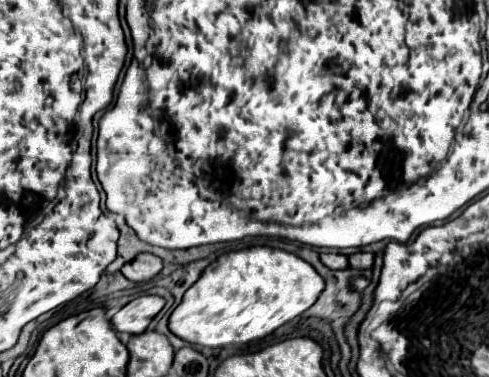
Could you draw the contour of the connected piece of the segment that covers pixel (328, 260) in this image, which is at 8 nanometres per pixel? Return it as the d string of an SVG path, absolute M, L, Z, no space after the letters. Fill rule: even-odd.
M320 254L320 260L330 270L344 270L344 268L348 268L348 258L344 254Z

